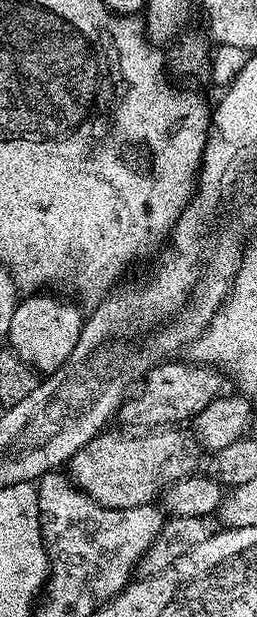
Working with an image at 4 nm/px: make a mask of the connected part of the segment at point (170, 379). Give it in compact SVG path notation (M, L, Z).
M171 359L153 367L142 380L138 391L122 403L117 417L124 422L124 426L133 429L152 429L188 422L222 392L223 381L218 368L175 360Z

